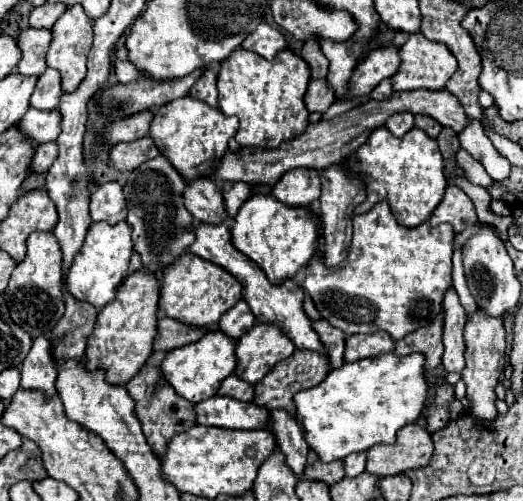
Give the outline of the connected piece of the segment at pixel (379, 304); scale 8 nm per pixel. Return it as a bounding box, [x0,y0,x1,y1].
[303,201,455,341]

